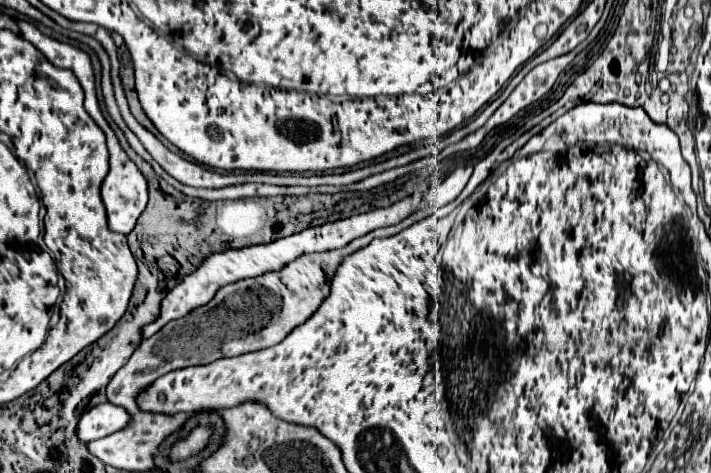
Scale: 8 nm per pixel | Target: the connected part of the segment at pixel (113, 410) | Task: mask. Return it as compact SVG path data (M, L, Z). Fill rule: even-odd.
M110 402L98 404L80 418L76 426L76 436L80 442L98 440L124 428L128 422L130 422L130 416L124 408L114 406Z

